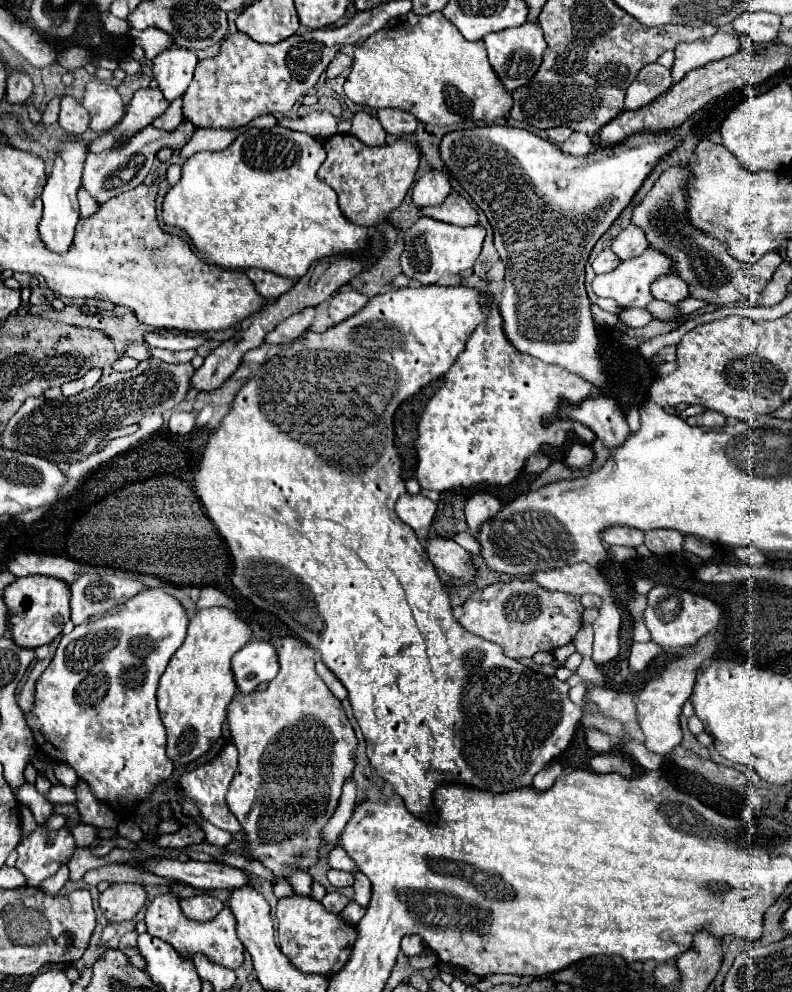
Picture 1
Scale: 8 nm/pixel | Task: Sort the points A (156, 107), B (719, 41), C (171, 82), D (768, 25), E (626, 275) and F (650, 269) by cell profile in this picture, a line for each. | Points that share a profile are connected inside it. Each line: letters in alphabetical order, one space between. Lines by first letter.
A
B
C
D
E F

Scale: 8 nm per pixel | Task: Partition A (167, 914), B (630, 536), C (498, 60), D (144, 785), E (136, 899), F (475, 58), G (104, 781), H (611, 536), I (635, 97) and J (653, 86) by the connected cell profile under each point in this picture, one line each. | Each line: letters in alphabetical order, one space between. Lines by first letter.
A
B H
C
D G
E
F
I J

